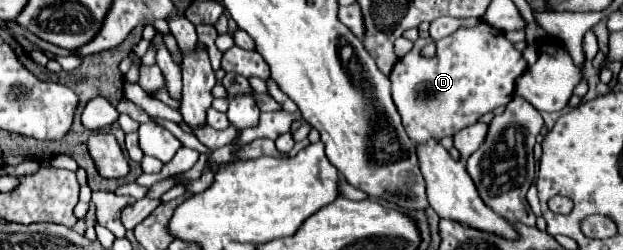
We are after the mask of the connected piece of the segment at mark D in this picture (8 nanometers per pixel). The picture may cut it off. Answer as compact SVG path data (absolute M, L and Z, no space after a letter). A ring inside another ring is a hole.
M479 21L475 27L459 27L439 41L417 39L413 49L399 59L391 71L391 95L409 139L443 139L473 125L481 115L495 107L507 105L513 99L515 81L525 69L527 61L523 59L523 53L515 49L505 33ZM425 43L435 43L437 53L433 59L419 55Z

